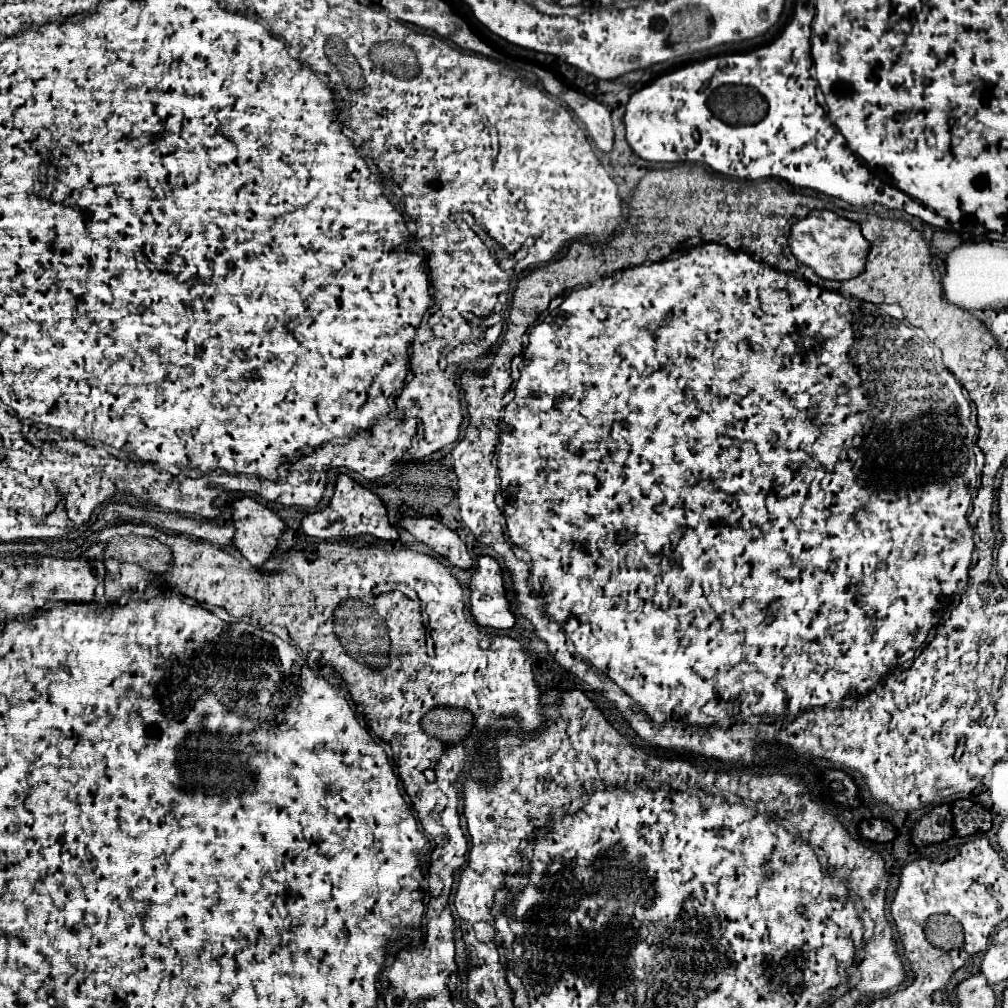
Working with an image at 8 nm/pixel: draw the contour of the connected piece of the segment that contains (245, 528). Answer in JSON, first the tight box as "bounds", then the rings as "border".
{"bounds":[232,497,284,567],"border":[[[250,497],[240,499],[240,513],[232,515],[232,525],[236,529],[234,545],[254,567],[260,567],[270,557],[284,531],[284,521]]]}

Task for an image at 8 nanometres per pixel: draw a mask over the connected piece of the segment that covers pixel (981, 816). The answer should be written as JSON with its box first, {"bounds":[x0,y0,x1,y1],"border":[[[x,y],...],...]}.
{"bounds":[952,799,992,837],"border":[[[958,799],[952,803],[952,817],[954,817],[952,823],[954,833],[958,837],[984,833],[992,827],[992,813],[966,799]]]}

